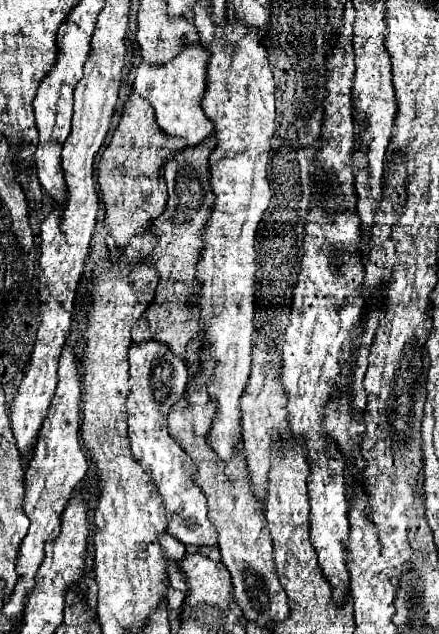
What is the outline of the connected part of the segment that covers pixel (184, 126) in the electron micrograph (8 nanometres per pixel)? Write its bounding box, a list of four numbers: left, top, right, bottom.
[133,44,213,146]

